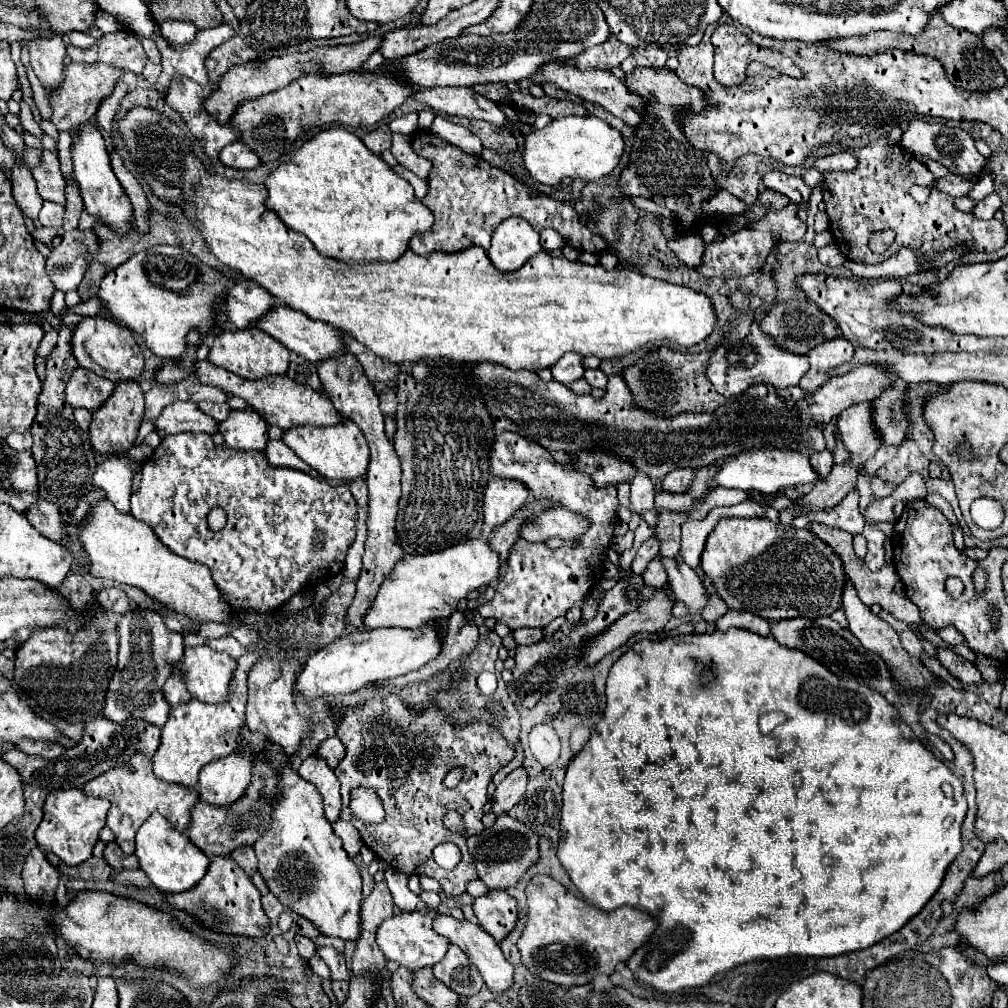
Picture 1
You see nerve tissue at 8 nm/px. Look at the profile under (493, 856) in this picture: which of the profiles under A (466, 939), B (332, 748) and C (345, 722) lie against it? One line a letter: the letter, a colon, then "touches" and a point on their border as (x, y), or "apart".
A: apart
B: apart
C: touches (470, 853)

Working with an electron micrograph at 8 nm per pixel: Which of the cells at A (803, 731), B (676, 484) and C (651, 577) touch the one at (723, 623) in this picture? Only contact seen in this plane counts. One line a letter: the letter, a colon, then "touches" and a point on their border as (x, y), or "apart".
A: touches (743, 628)
B: apart
C: apart

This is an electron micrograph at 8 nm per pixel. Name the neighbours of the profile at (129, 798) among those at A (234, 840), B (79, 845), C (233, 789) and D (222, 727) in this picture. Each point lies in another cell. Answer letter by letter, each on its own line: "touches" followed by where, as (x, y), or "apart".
A: touches (191, 816)
B: touches (100, 797)
C: touches (198, 793)
D: touches (167, 781)

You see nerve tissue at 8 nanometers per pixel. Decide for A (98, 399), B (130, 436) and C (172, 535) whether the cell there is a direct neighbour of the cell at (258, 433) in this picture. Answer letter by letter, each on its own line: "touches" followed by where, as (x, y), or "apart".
A: apart
B: apart
C: touches (243, 449)

